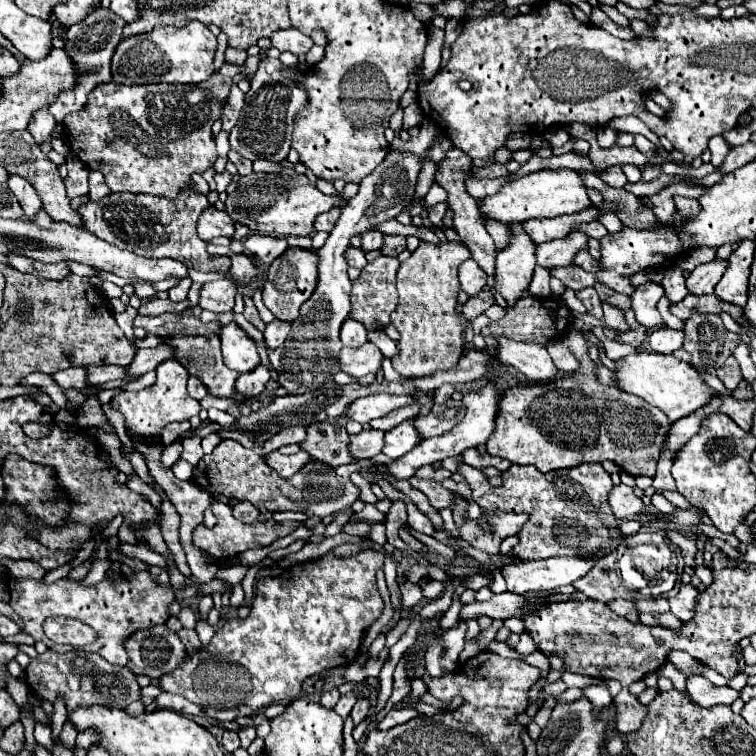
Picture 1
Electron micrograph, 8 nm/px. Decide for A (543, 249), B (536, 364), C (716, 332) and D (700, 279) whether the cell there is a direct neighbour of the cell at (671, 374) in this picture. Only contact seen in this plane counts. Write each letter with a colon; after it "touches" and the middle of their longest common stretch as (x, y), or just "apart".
A: apart
B: apart
C: touches (695, 368)
D: apart

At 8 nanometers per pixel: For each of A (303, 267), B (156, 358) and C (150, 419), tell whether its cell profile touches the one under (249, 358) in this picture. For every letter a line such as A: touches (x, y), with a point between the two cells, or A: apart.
A: apart
B: apart
C: apart

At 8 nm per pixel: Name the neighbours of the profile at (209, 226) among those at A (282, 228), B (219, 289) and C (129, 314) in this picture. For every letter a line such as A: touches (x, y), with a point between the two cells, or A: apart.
A: touches (229, 216)
B: apart
C: apart

